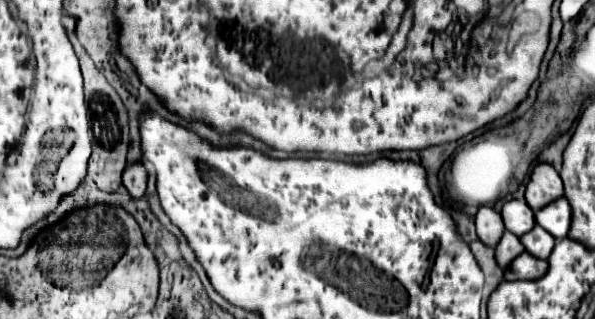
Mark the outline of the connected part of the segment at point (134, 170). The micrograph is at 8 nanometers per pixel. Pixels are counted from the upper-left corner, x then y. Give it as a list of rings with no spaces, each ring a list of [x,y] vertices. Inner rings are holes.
[[[143,161],[137,163],[129,163],[123,171],[123,185],[129,189],[129,193],[133,197],[143,197],[145,189],[147,189],[147,169],[143,165]]]

